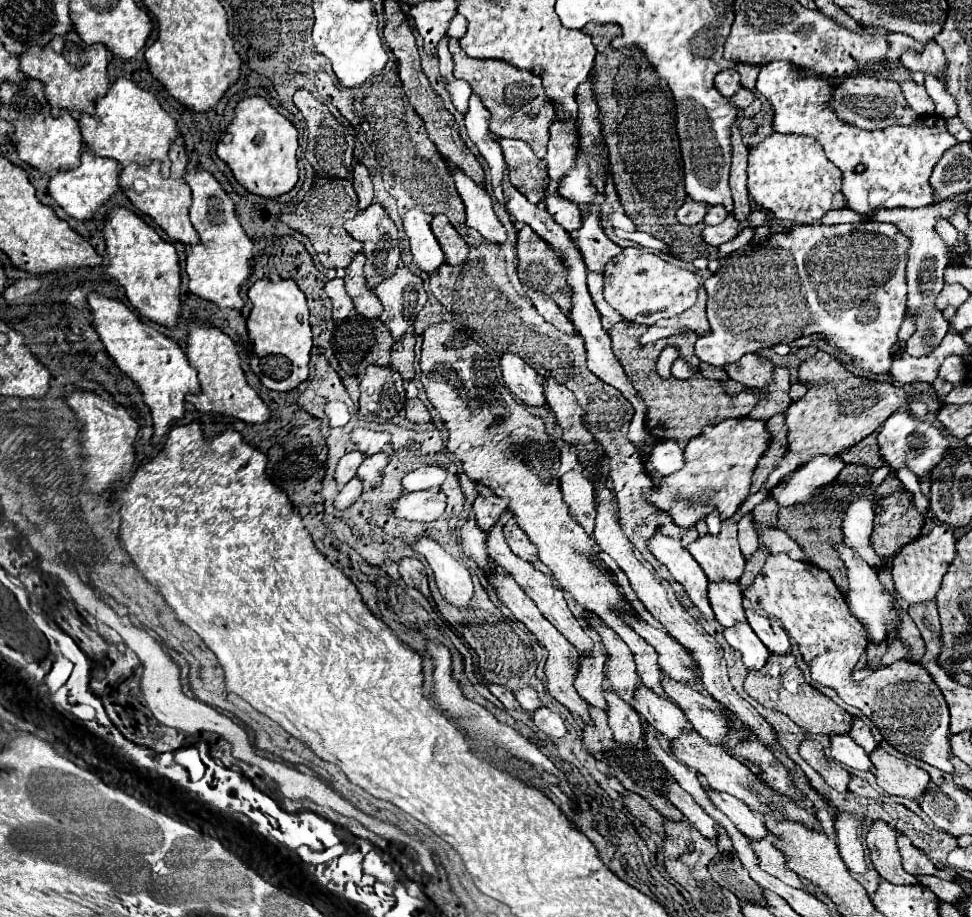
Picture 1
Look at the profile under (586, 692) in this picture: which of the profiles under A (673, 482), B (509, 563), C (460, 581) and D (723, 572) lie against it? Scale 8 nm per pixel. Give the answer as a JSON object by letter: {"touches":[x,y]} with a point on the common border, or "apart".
{"A":"apart","B":{"touches":[593,647]},"C":"apart","D":"apart"}

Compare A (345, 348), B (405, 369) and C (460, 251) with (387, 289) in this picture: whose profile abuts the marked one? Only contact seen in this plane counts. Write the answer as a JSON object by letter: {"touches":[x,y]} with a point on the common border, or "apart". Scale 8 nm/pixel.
{"A":{"touches":[388,328]},"B":{"touches":[402,336]},"C":"apart"}

